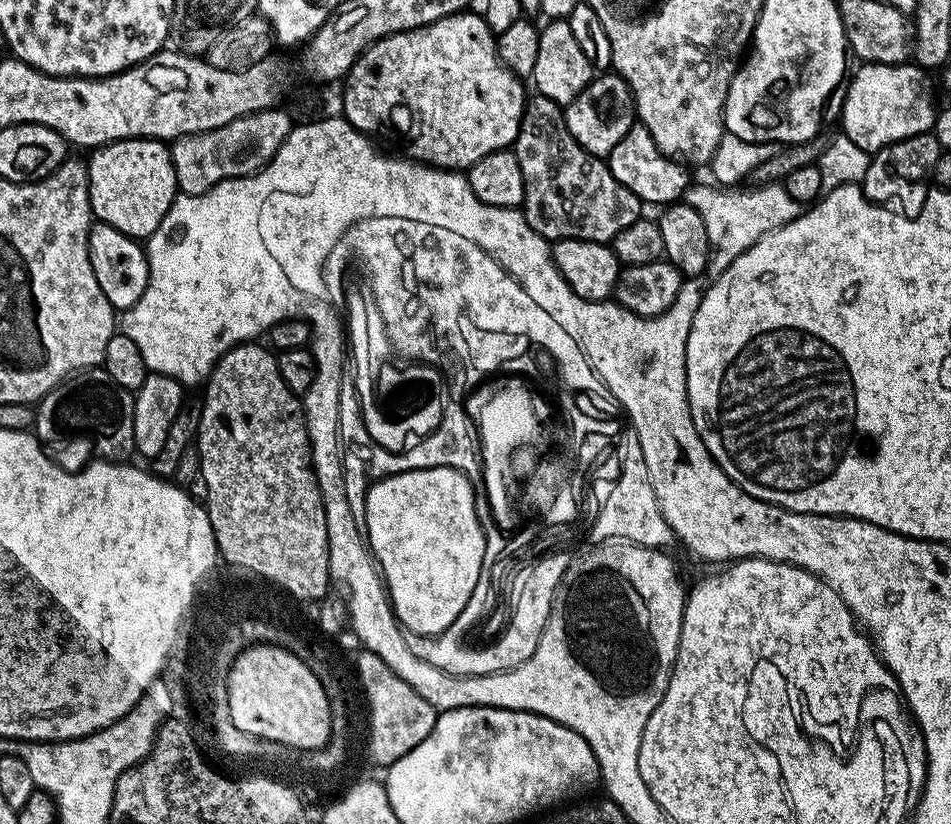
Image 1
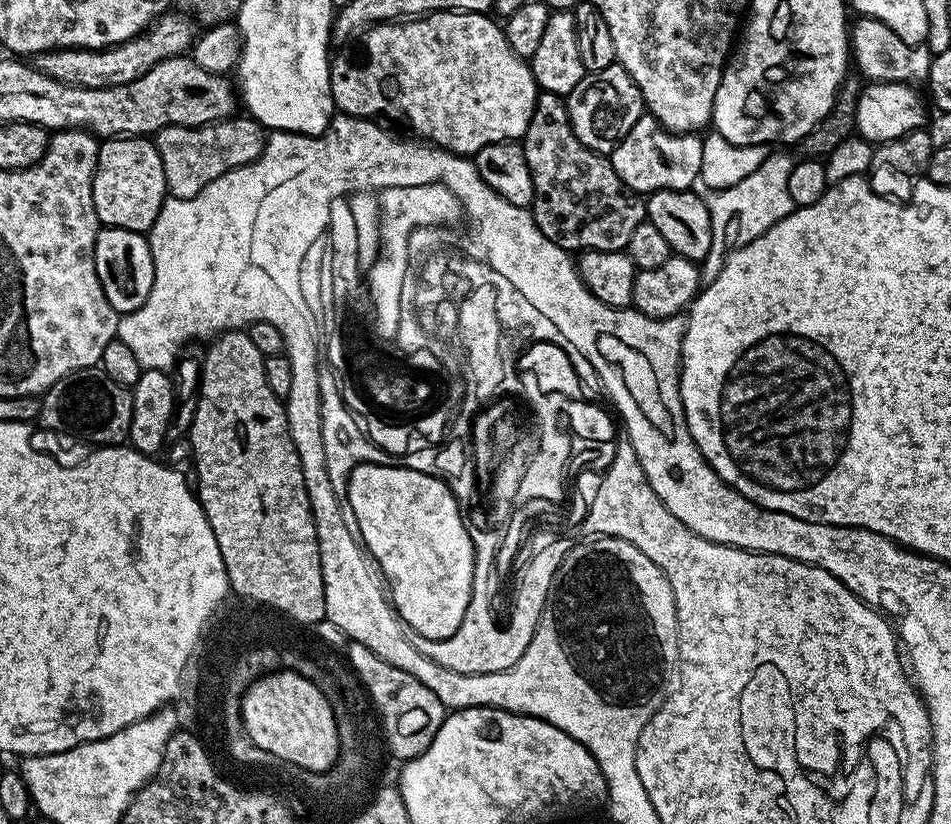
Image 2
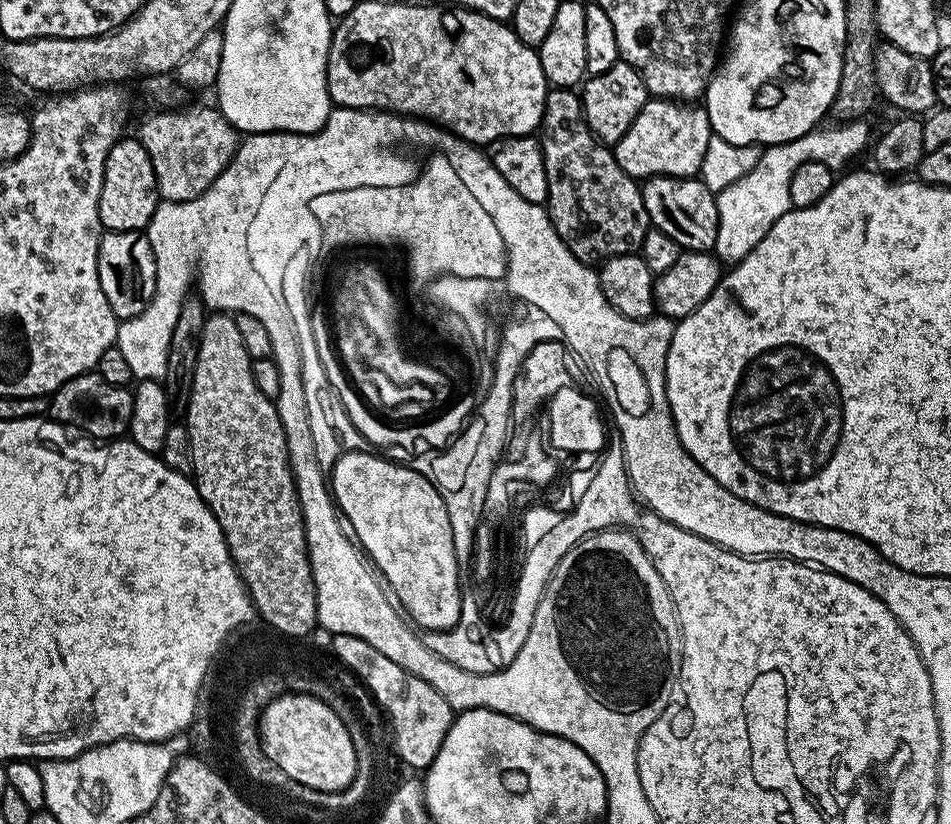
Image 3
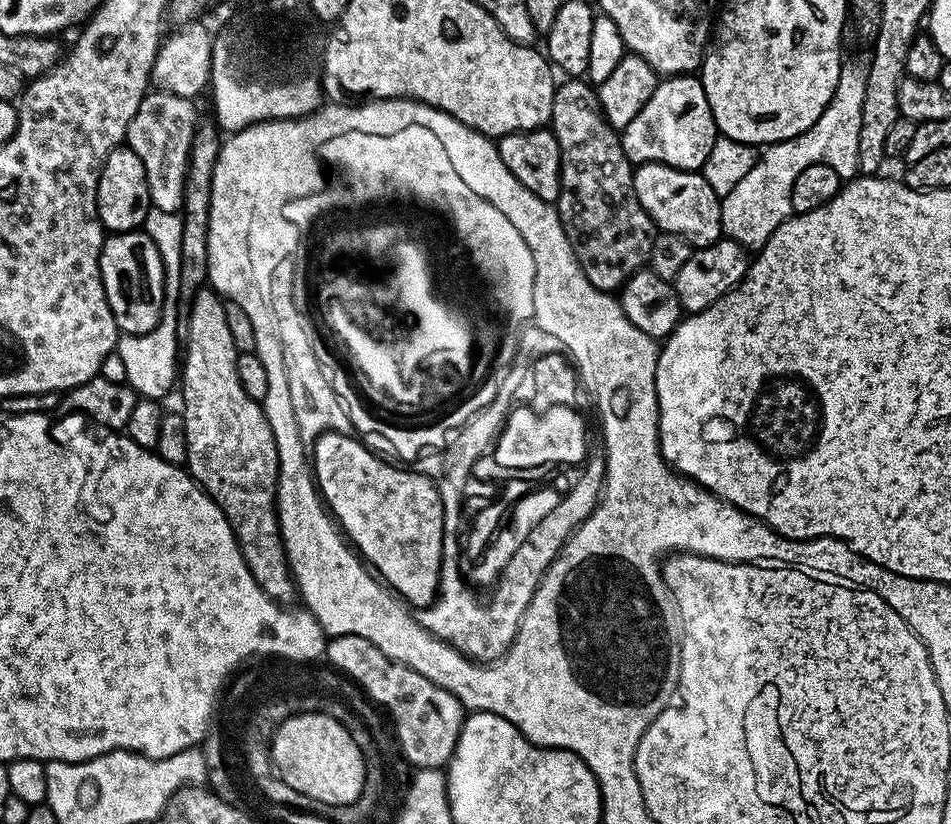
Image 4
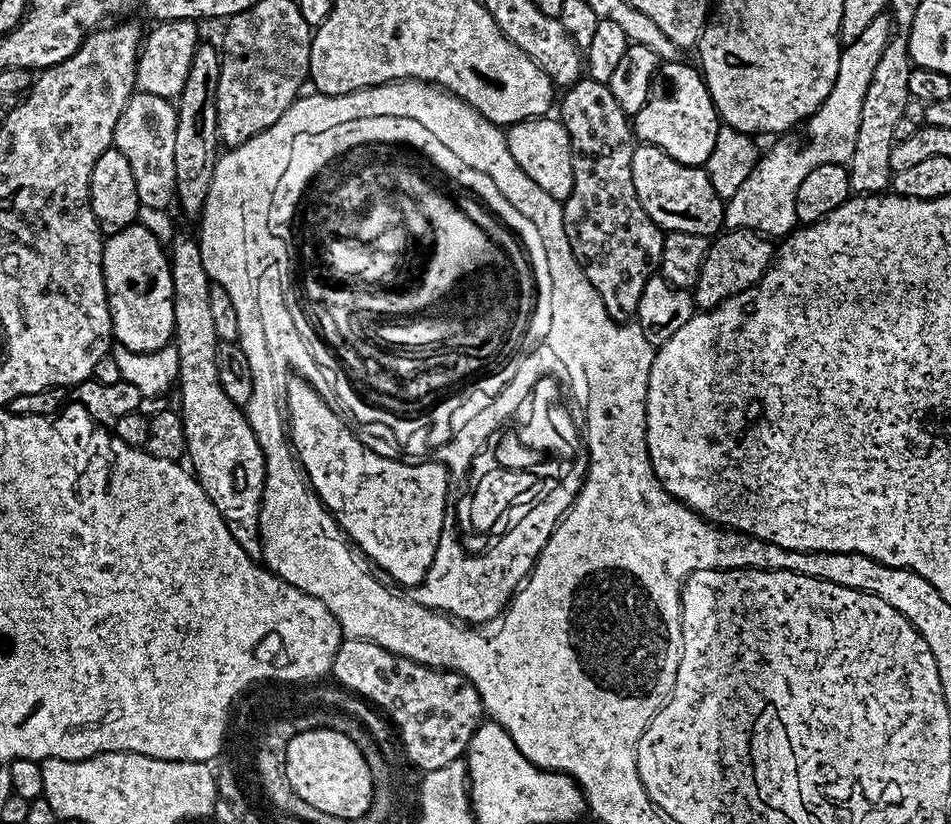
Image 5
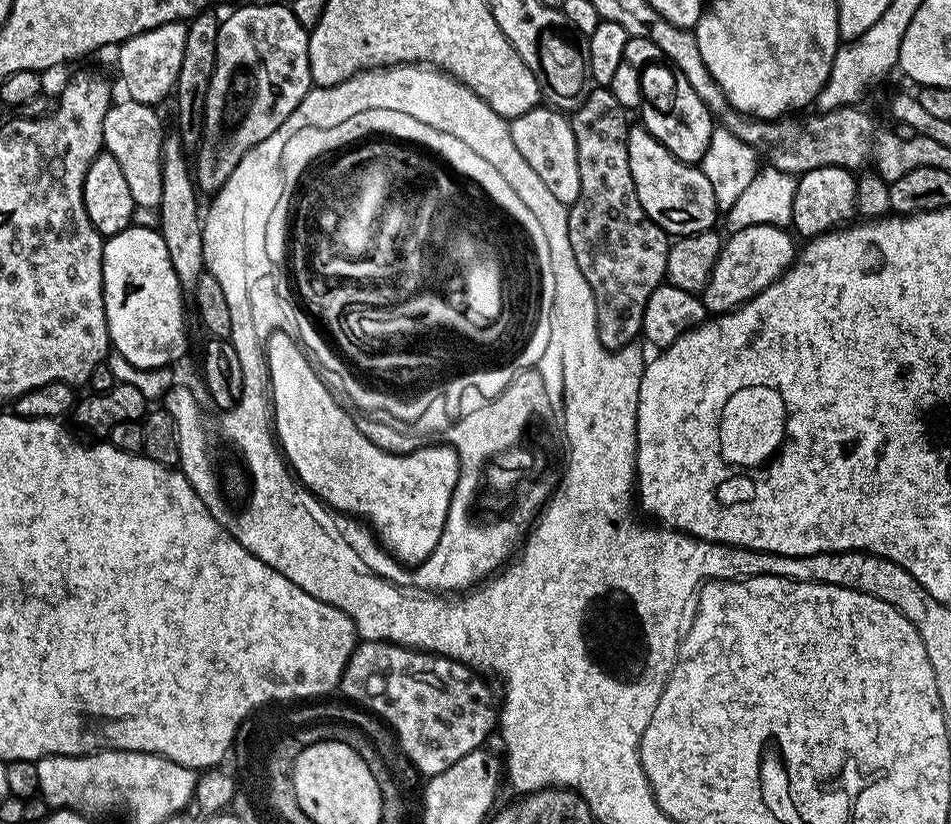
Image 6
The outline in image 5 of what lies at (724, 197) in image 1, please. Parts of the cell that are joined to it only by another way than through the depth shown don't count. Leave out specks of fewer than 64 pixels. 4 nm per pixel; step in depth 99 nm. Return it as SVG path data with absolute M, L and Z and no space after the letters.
M881 14L854 38L854 42L843 45L838 62L838 78L834 78L834 86L830 94L826 94L826 102L813 116L808 117L808 141L799 148L796 144L776 144L768 153L757 159L754 170L750 170L750 178L738 186L736 193L731 196L724 206L724 228L746 228L749 232L769 238L783 238L797 227L798 221L794 210L794 198L798 194L798 186L806 179L806 174L814 170L814 166L823 164L847 165L848 159L854 154L854 142L858 142L858 121L862 119L862 101L866 98L866 89L870 87L870 78L874 78L874 70L878 66L878 58L882 58L882 50L886 50L889 40L892 39L894 25L891 15Z

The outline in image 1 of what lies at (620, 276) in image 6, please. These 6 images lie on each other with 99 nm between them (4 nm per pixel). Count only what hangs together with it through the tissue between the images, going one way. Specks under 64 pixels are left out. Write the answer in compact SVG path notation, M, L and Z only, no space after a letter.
M536 94L525 103L524 117L516 135L514 151L518 166L522 166L524 203L522 211L526 222L538 235L549 242L557 240L589 240L608 244L626 226L641 219L642 202L626 186L622 186L601 157L592 156L570 134L564 121L564 108L550 98Z

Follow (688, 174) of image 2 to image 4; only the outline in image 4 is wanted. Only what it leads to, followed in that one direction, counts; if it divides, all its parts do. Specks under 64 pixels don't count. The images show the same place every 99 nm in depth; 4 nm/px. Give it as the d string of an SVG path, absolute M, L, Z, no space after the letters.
M681 74L661 79L657 83L646 106L638 110L634 122L622 129L619 138L622 150L633 166L665 164L694 172L703 169L717 135L718 129L706 98L704 83L699 75Z

